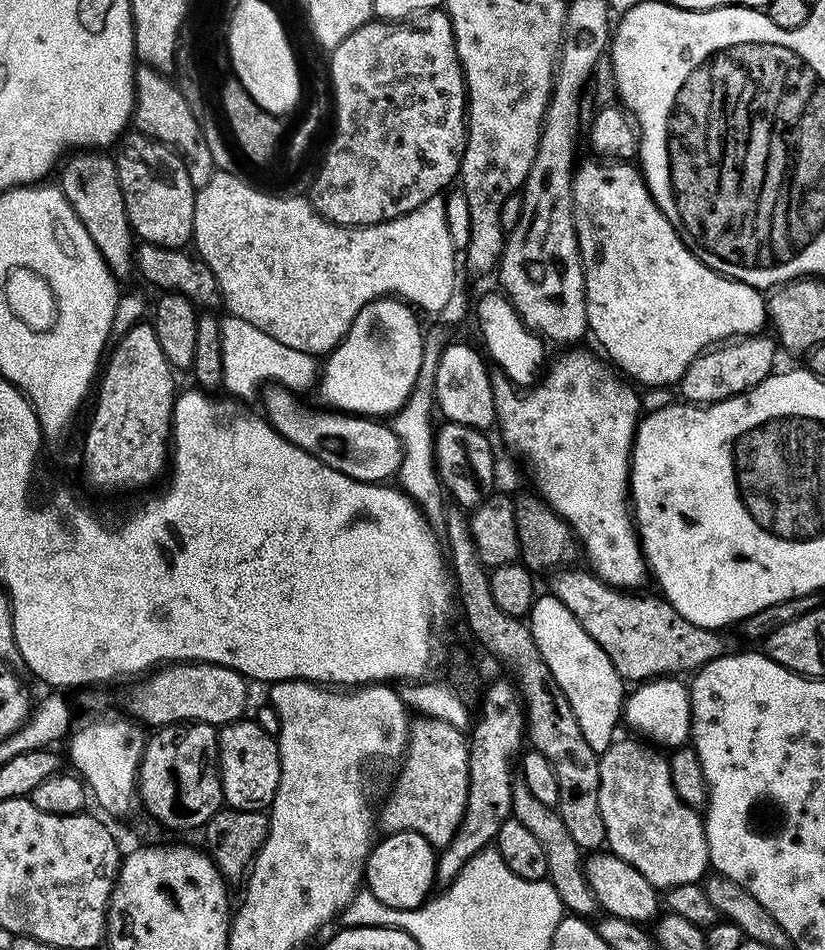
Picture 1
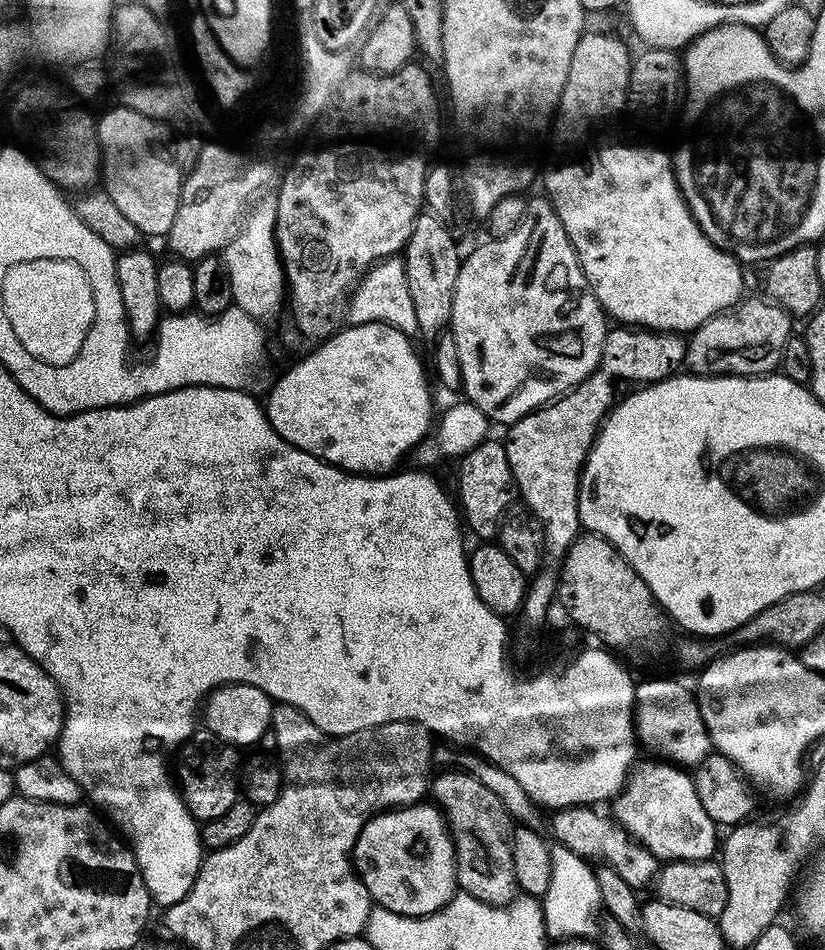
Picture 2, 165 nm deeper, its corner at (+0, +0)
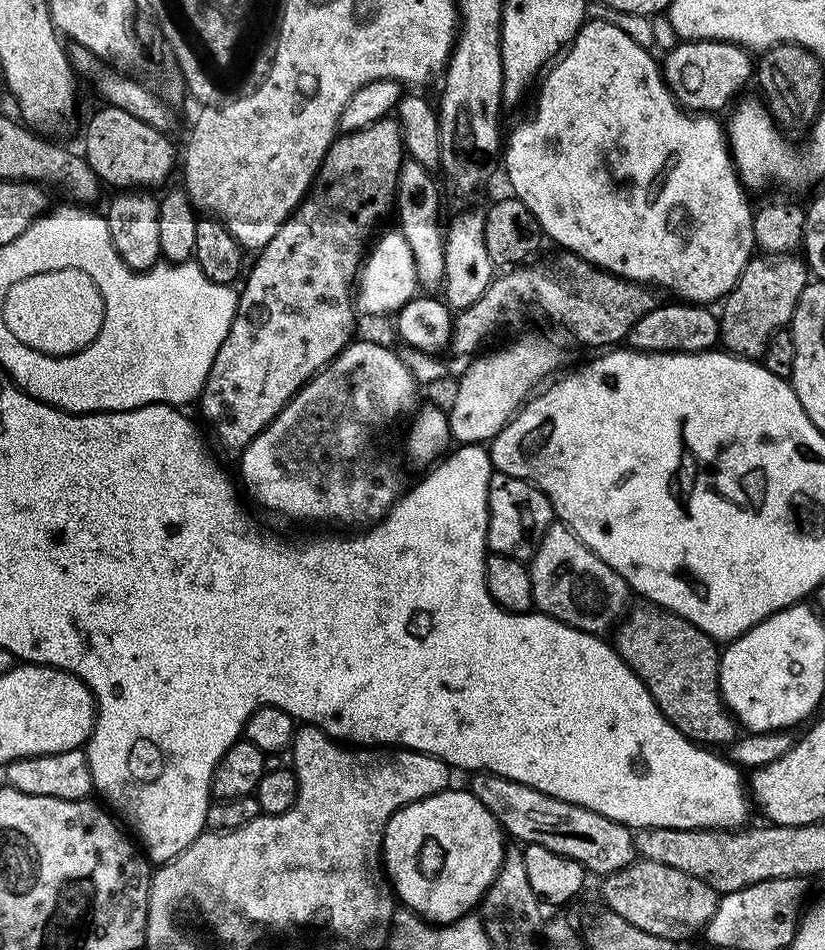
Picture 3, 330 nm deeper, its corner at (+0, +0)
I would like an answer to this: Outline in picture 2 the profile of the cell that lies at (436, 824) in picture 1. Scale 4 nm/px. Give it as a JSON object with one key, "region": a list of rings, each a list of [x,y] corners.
{"region":[[[440,770],[430,781],[430,796],[444,814],[448,830],[452,833],[456,851],[456,882],[459,891],[487,904],[503,906],[518,895],[514,878],[512,853],[512,816],[498,802],[491,790],[486,790],[478,778],[465,772]]]}

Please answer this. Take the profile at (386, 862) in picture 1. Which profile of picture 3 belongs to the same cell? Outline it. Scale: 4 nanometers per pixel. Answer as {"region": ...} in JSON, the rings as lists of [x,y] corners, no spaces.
{"region":[[[445,790],[400,808],[386,822],[382,863],[399,903],[433,925],[452,924],[481,903],[504,861],[506,833],[470,790]]]}

